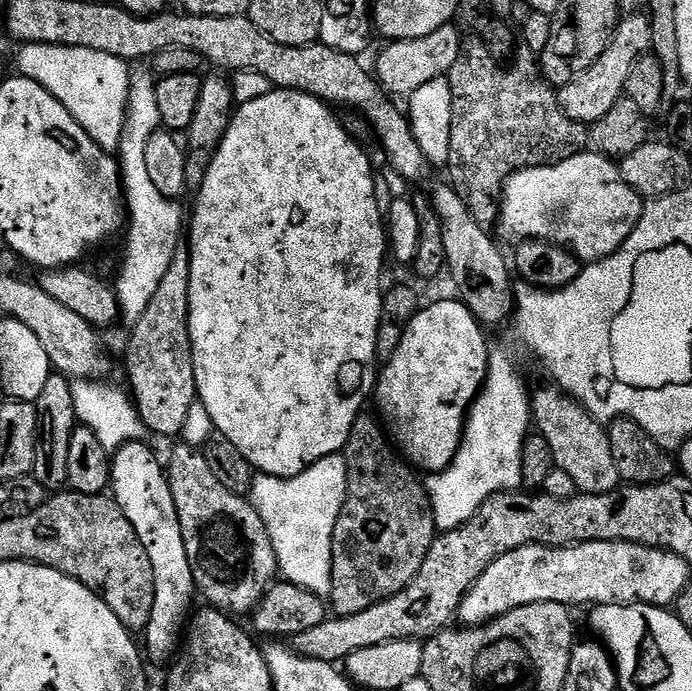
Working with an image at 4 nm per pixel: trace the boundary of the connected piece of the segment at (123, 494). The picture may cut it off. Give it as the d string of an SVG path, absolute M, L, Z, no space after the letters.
M144 442L124 444L111 453L110 459L112 461L110 495L122 510L122 514L126 514L126 522L134 526L134 534L138 534L138 542L142 542L142 550L146 550L146 555L150 558L150 566L154 566L154 610L150 610L150 622L142 633L144 639L142 648L149 665L168 666L173 663L174 657L182 647L182 637L185 635L186 625L193 611L192 596L197 595L194 570L190 570L190 558L186 558L186 542L182 542L182 522L178 522L178 510L174 506L174 494L170 494L165 465L144 445Z

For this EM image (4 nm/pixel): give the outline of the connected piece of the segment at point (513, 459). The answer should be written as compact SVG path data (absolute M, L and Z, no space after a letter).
M493 351L488 357L488 377L480 395L476 397L468 410L468 419L464 421L464 437L460 440L460 449L452 459L452 465L445 472L434 472L427 477L428 497L434 510L436 527L440 532L449 532L465 524L494 494L515 492L522 485L522 446L533 427L532 401L530 388L518 373L512 372L512 360L504 352Z

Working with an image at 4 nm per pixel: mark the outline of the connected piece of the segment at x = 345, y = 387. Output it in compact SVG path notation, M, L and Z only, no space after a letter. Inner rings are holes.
M282 88L282 89L279 89L279 90L269 90L269 92L267 92L267 94L265 94L265 96L263 96L263 97L262 97L262 98L254 98L254 102L246 102L246 103L245 103L245 104L242 104L242 105L239 105L239 107L237 107L237 108L236 108L236 109L235 109L235 112L234 112L234 115L233 115L233 118L232 118L232 121L231 121L231 122L230 122L230 126L229 126L229 127L228 127L228 129L227 129L227 130L226 130L226 134L225 134L225 135L224 135L224 137L223 137L223 138L222 138L222 142L221 142L221 143L220 143L220 145L219 145L219 146L218 146L218 150L217 150L217 151L216 151L216 152L215 152L215 153L214 153L214 155L212 155L212 161L211 161L211 162L210 162L210 166L209 166L209 167L208 167L208 169L207 169L207 170L206 170L206 178L205 178L205 179L204 179L204 180L203 180L203 182L202 182L202 183L200 183L200 186L199 186L199 189L198 189L198 191L197 191L197 192L196 192L196 193L195 193L195 196L196 196L196 195L197 195L197 196L196 196L196 209L194 209L194 210L193 210L193 212L192 212L192 229L190 229L190 230L189 230L189 232L188 232L188 229L187 229L187 232L186 232L186 243L187 243L187 246L188 246L188 253L189 253L189 254L190 254L190 278L189 278L189 279L188 279L188 329L189 329L189 330L190 330L190 342L191 342L191 343L192 343L192 361L193 361L193 362L194 362L194 378L195 378L195 379L196 379L196 395L197 395L197 397L198 397L198 400L199 400L199 403L200 403L200 404L201 404L201 405L202 405L202 404L203 404L203 403L204 403L204 412L205 412L205 414L206 414L206 415L208 415L208 416L209 416L209 418L210 418L210 419L212 419L212 424L213 424L213 426L214 426L214 427L216 427L216 428L213 428L213 429L215 429L215 431L216 431L216 432L217 432L217 433L219 433L219 435L222 435L222 436L225 436L225 438L226 438L226 439L228 439L228 440L229 440L229 441L230 441L230 442L234 442L234 446L238 446L238 450L239 450L239 451L240 451L240 452L241 452L241 453L242 453L242 454L243 454L243 455L244 455L244 456L245 456L245 458L246 458L246 459L248 459L248 462L249 462L249 464L251 464L251 465L252 465L252 467L253 467L253 469L255 469L255 471L256 471L256 472L257 472L257 473L260 473L260 474L263 474L263 475L266 475L266 476L277 476L277 477L278 477L278 478L282 478L282 479L283 479L283 480L289 480L289 479L290 479L290 477L291 477L291 476L297 476L297 475L298 475L298 474L302 474L302 473L303 473L303 472L305 472L305 471L306 471L306 470L307 470L307 469L308 469L308 468L309 468L309 467L310 467L310 466L314 466L314 462L318 462L318 461L319 461L319 460L321 460L321 459L322 459L322 458L326 458L326 457L327 457L327 456L334 456L334 455L337 455L337 454L340 454L340 453L343 453L343 450L344 450L344 447L345 447L345 446L346 446L346 442L347 442L347 441L348 441L348 439L349 439L349 438L350 438L350 430L351 430L351 429L352 429L352 427L353 427L353 426L354 426L354 422L355 422L355 421L356 421L356 418L357 418L357 416L359 416L359 415L361 415L361 413L363 413L363 412L364 412L364 411L365 411L365 408L364 408L364 399L366 399L366 398L367 398L367 396L368 396L368 399L369 399L369 397L371 397L371 396L372 396L372 395L373 395L373 392L374 392L374 385L375 385L375 383L376 383L376 381L377 381L377 379L378 379L378 363L377 363L377 364L376 364L376 343L378 343L378 342L379 342L379 340L380 340L380 324L381 324L381 325L382 325L382 321L383 321L383 320L384 320L384 292L383 292L383 291L382 291L382 287L381 287L381 288L380 288L380 275L382 275L382 274L383 274L383 272L384 272L384 256L385 256L385 260L386 260L386 253L387 253L387 252L388 252L388 251L389 251L389 246L388 246L388 237L387 237L387 235L386 235L386 220L385 220L385 217L384 217L384 216L383 216L383 215L382 215L382 213L380 213L380 211L379 211L379 210L378 210L378 202L377 202L377 200L375 200L375 199L374 199L374 182L375 182L375 181L376 181L376 176L375 176L375 175L374 175L374 171L373 171L373 172L372 172L372 164L371 164L371 162L370 162L370 161L368 161L368 155L369 155L369 153L368 153L368 152L367 152L367 151L365 151L365 149L363 149L363 148L361 148L361 147L360 147L360 145L359 145L359 144L357 144L357 143L356 143L356 142L355 142L355 141L353 141L353 140L352 140L352 138L351 138L351 136L350 136L350 134L348 134L348 133L347 133L347 132L346 132L346 130L344 130L344 129L343 129L343 126L342 126L342 124L341 124L341 117L340 117L340 116L339 116L339 115L337 115L337 113L336 113L336 114L334 114L334 113L332 113L332 112L335 112L335 111L333 111L333 109L332 109L332 108L331 108L331 107L329 107L329 105L327 105L327 104L325 104L325 103L324 103L324 101L323 101L323 100L319 100L319 98L317 98L317 97L316 97L316 96L311 96L311 95L310 95L310 94L306 94L306 93L305 93L305 92L295 92L295 91L294 91L294 90L286 90L286 89L285 89L285 88ZM304 196L360 196L360 198L304 198Z

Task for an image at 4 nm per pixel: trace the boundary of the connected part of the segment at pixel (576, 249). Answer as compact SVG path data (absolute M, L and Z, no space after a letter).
M585 150L557 164L527 168L516 172L504 184L498 209L498 225L504 232L512 231L516 238L542 240L557 248L567 248L581 262L595 262L613 256L630 238L644 213L645 201L620 177L620 169L607 156L595 150Z

